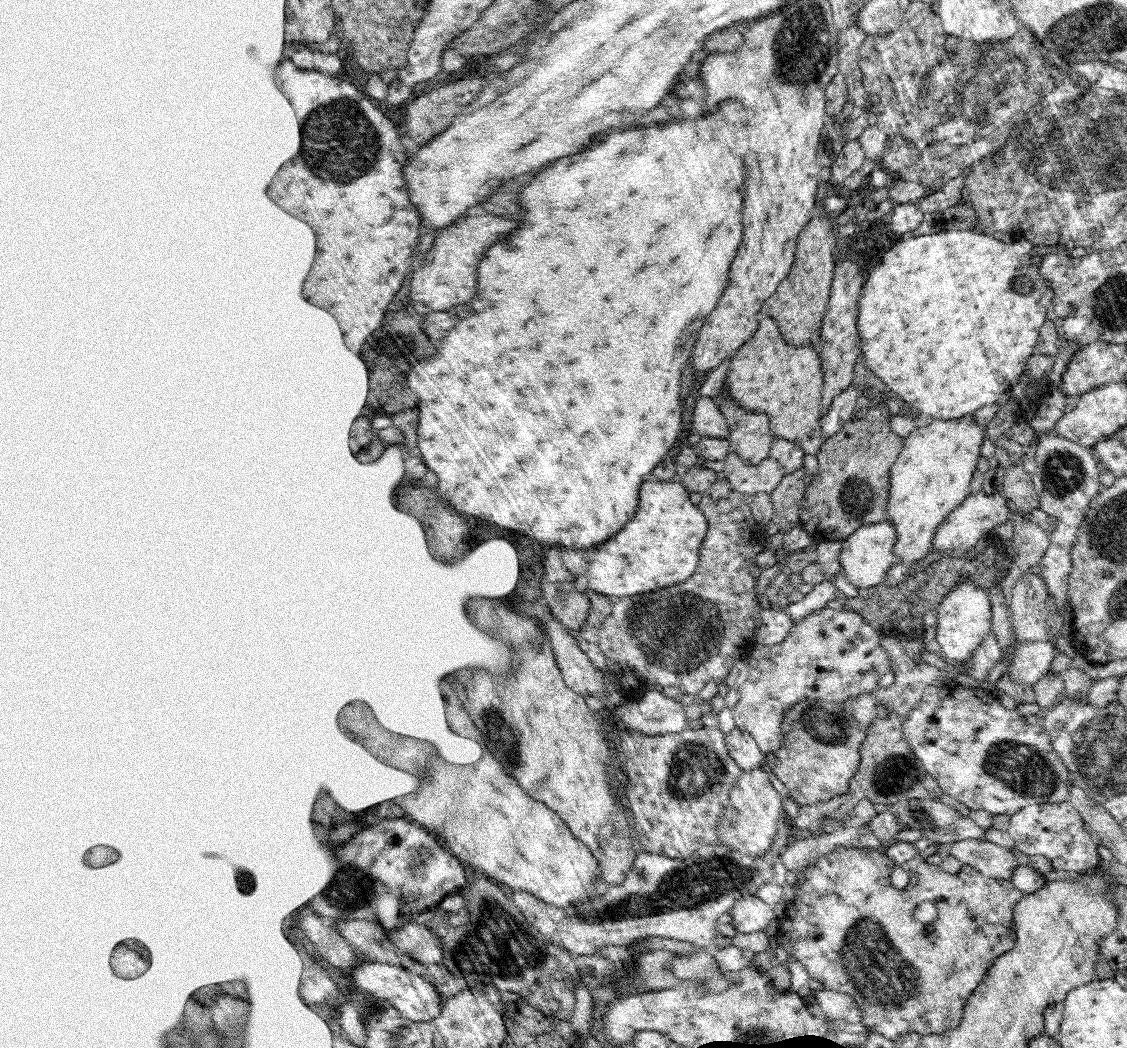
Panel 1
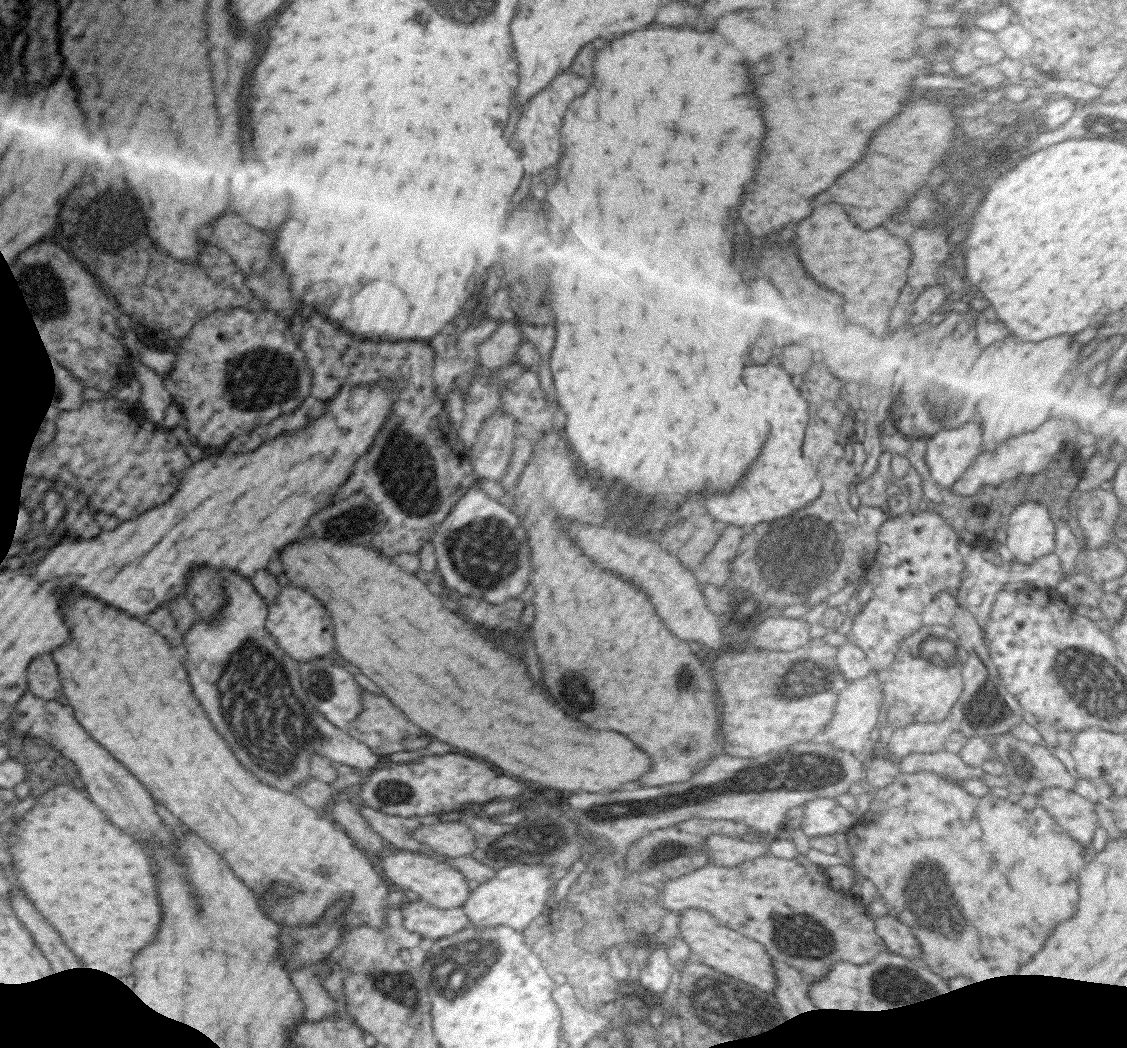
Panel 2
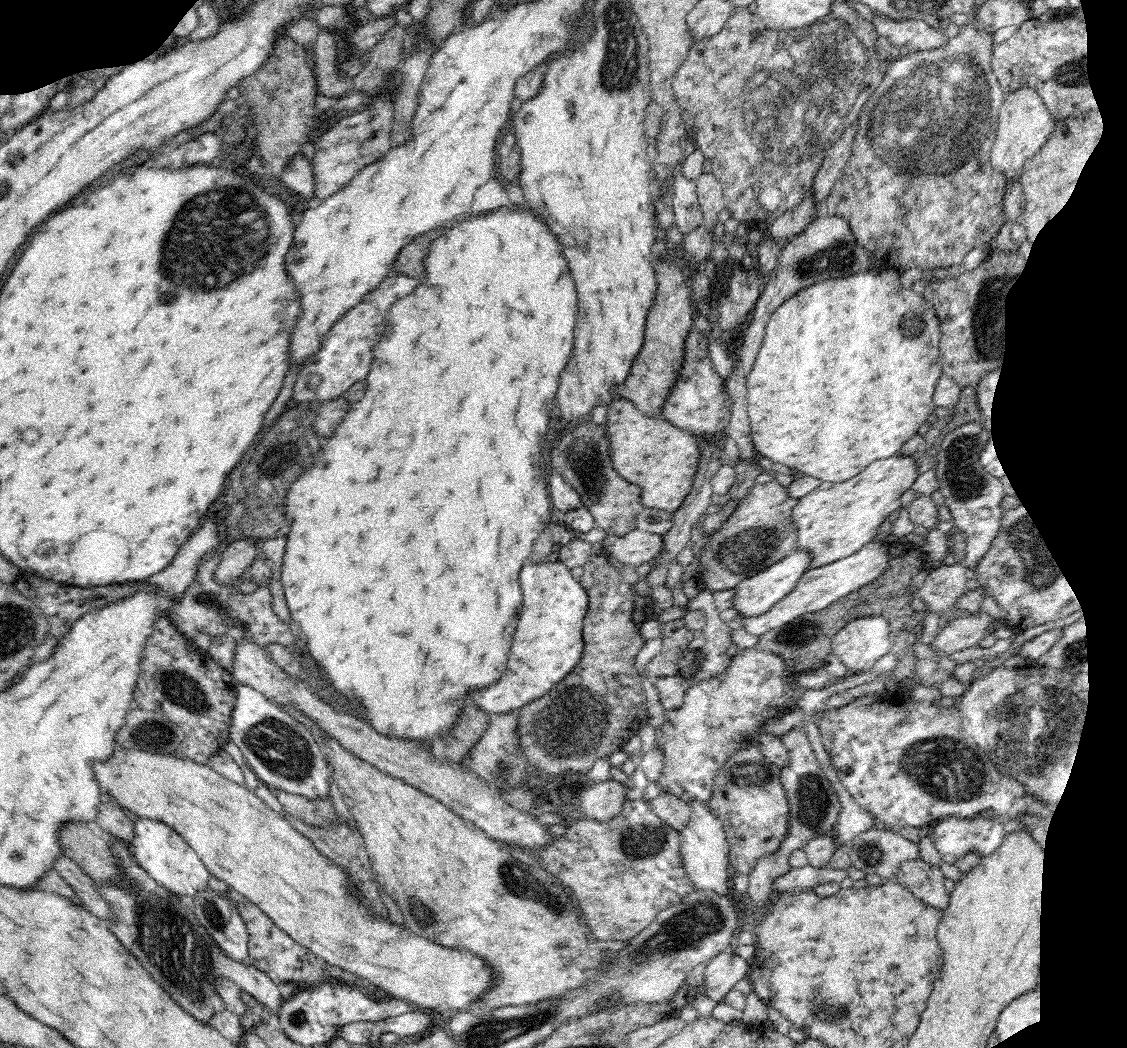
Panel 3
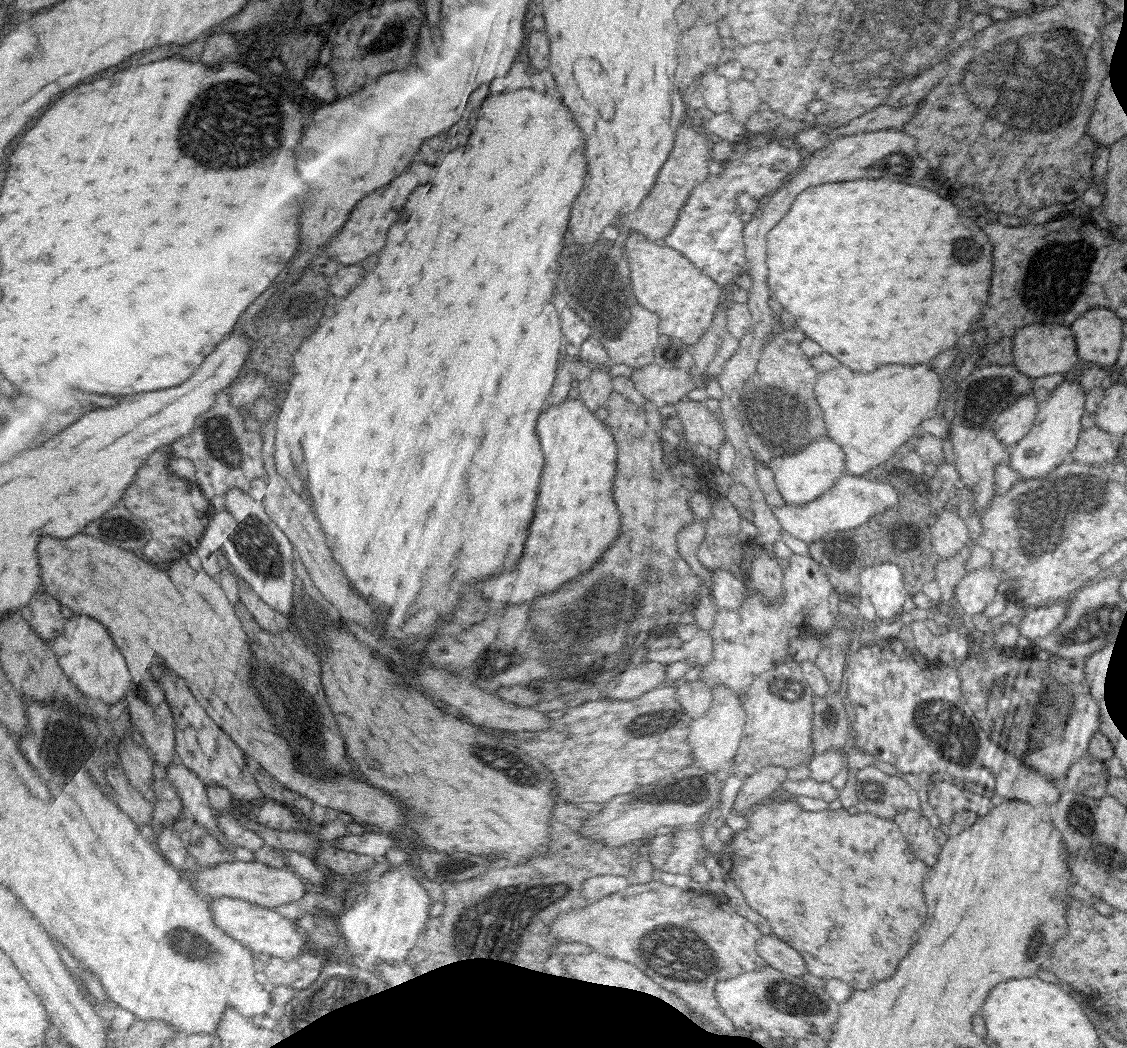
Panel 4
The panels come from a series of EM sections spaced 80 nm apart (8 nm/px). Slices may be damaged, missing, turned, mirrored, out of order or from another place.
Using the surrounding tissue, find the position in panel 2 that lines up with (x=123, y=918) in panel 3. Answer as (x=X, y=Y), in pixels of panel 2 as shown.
(x=213, y=671)

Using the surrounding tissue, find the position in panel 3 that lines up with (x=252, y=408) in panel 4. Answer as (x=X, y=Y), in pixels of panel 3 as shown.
(x=247, y=570)

